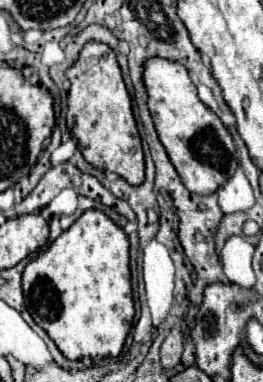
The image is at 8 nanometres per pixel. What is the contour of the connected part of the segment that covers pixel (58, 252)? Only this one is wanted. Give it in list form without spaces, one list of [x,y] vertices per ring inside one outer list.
[[[86,211],[72,223],[68,231],[64,231],[54,243],[50,243],[46,251],[38,253],[32,261],[28,261],[22,273],[22,289],[26,309],[30,311],[32,319],[48,333],[48,337],[56,343],[56,347],[66,359],[76,361],[86,355],[90,359],[106,359],[120,355],[134,319],[128,267],[128,237],[102,211]]]

